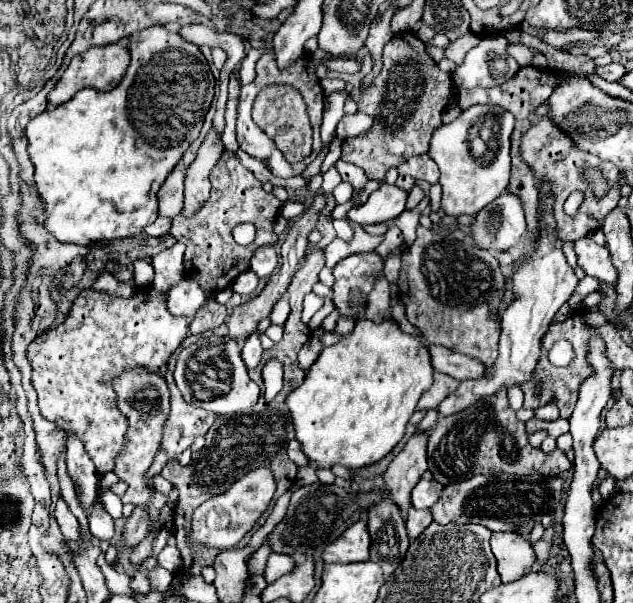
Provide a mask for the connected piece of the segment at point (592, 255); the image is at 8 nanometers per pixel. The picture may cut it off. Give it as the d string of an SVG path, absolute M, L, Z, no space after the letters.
M581 237L573 243L575 255L577 255L577 265L591 277L597 277L601 281L607 283L615 283L617 281L617 273L615 267L609 259L609 249L607 247L597 247L593 243L593 239L589 237Z

